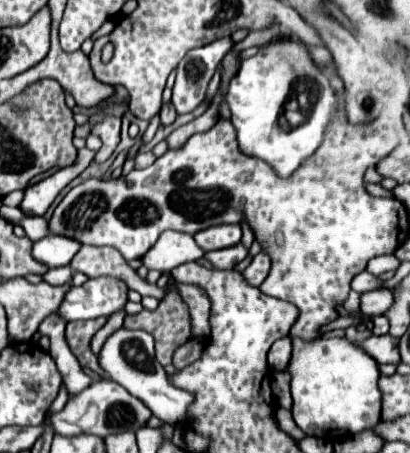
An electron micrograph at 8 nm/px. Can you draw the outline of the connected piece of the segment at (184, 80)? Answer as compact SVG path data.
M230 36L218 38L206 46L190 50L178 64L176 84L172 88L172 104L178 114L188 114L202 104L210 78L220 60L232 50Z

